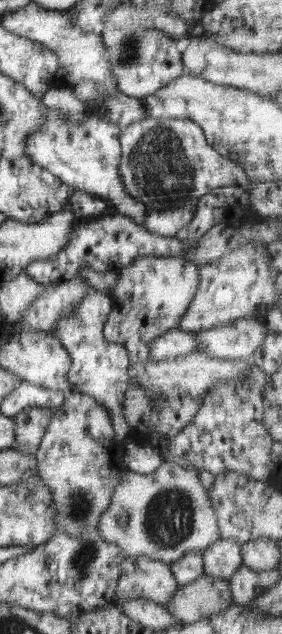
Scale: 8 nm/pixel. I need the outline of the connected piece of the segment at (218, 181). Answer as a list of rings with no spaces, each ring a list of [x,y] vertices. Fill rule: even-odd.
[[[148,119],[132,123],[121,129],[120,144],[122,158],[120,160],[120,178],[124,184],[124,192],[130,197],[141,201],[149,211],[162,211],[182,207],[190,201],[210,196],[217,188],[239,186],[246,193],[250,193],[248,174],[240,165],[225,159],[217,153],[206,140],[202,127],[188,119]]]

